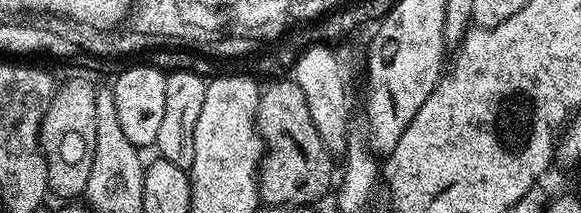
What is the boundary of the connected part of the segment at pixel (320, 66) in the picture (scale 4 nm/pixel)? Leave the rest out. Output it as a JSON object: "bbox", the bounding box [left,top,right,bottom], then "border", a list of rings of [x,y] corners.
{"bbox":[291,45,351,156],"border":[[[332,45],[312,46],[299,56],[291,71],[292,81],[303,88],[303,96],[307,96],[307,112],[311,112],[311,120],[315,124],[315,132],[323,140],[323,144],[334,156],[344,155],[349,147],[351,131],[349,131],[349,86],[345,83],[345,70],[337,59]]]}

